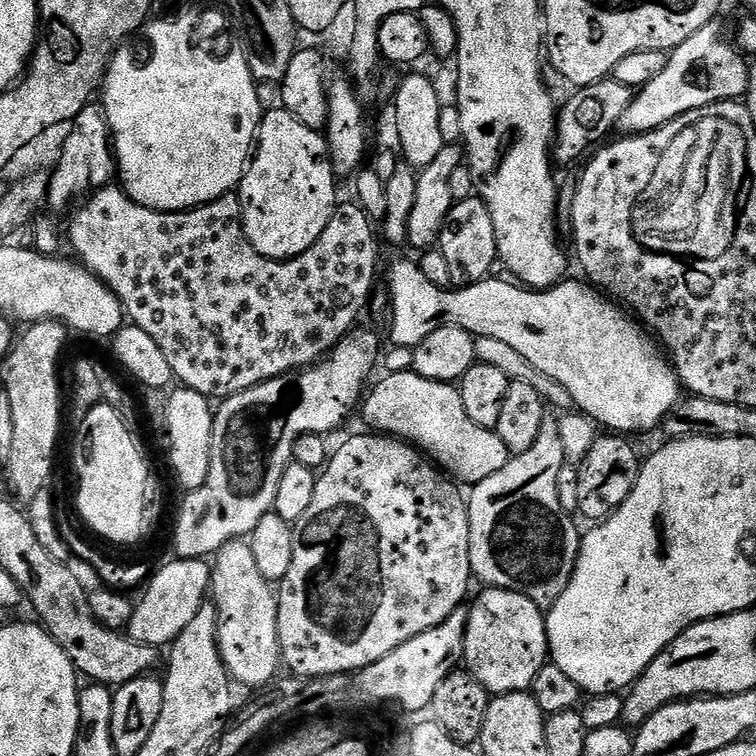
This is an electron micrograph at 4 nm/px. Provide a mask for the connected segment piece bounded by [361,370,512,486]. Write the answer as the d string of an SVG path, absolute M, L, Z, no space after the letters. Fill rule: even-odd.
M405 370L384 377L374 388L367 393L361 410L365 422L371 431L381 435L390 435L417 447L420 451L436 461L449 475L459 483L466 482L471 486L496 474L506 462L511 459L511 453L506 450L506 444L498 438L495 429L478 426L466 414L465 406L459 389L452 384L434 382L432 379L422 378L416 372Z

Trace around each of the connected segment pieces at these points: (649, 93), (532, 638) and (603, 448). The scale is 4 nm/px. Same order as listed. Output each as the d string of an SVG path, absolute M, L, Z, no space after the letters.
M713 22L702 26L698 34L686 38L682 46L672 49L666 70L662 70L658 78L646 82L646 86L633 95L630 106L626 106L618 125L621 133L641 136L643 132L652 132L695 108L736 102L743 97L748 90L749 61L729 37L728 40L724 37L718 25Z
M485 587L483 591L468 608L463 663L492 696L529 691L534 674L550 660L545 613L526 594L505 588Z
M620 434L597 435L594 446L590 446L586 458L582 458L582 462L578 465L578 513L581 517L585 516L586 519L592 520L588 522L599 522L608 516L613 516L618 506L622 506L622 502L630 498L630 490L634 490L642 467L642 456L636 453L635 446L628 440L631 439Z

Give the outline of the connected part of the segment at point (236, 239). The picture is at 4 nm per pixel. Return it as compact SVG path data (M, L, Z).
M105 186L95 189L95 191L93 191L91 195L89 195L87 199L81 203L84 205L82 205L81 208L73 214L72 225L69 226L68 232L66 228L66 236L68 240L69 238L72 239L72 248L77 252L78 255L80 255L77 256L79 263L83 264L84 267L92 273L92 275L99 278L101 282L103 282L106 287L110 288L112 293L119 298L120 305L124 307L127 319L131 321L135 327L146 330L146 334L150 334L150 338L154 338L154 342L158 342L158 347L161 348L162 354L166 354L166 362L170 362L170 370L172 371L173 377L175 377L177 381L180 380L179 383L183 385L183 387L194 390L203 396L207 396L209 398L215 398L215 396L220 396L219 398L227 398L233 396L234 394L238 394L242 390L250 390L250 386L254 386L255 384L261 384L267 380L273 380L275 376L286 376L290 372L298 372L317 363L317 361L319 361L321 358L327 357L328 353L336 347L336 343L340 341L341 338L348 335L349 332L353 331L353 329L357 327L358 321L356 321L356 319L359 318L360 311L367 306L368 295L370 295L372 292L372 283L374 283L376 280L376 263L378 263L380 260L381 241L378 239L377 229L376 232L374 229L372 229L372 227L374 227L372 217L360 207L359 203L351 203L352 204L344 204L344 202L337 203L336 209L332 211L330 222L326 226L326 230L322 230L322 234L318 238L318 242L314 242L314 246L310 246L310 250L306 250L301 256L296 256L292 260L271 260L262 254L258 254L254 250L254 246L250 246L250 242L244 233L244 225L240 222L240 198L239 195L236 194L229 194L227 196L223 196L222 198L218 198L214 202L204 204L201 208L187 208L187 210L184 212L159 212L153 208L147 208L141 204L134 203L133 200L126 195L123 187Z

